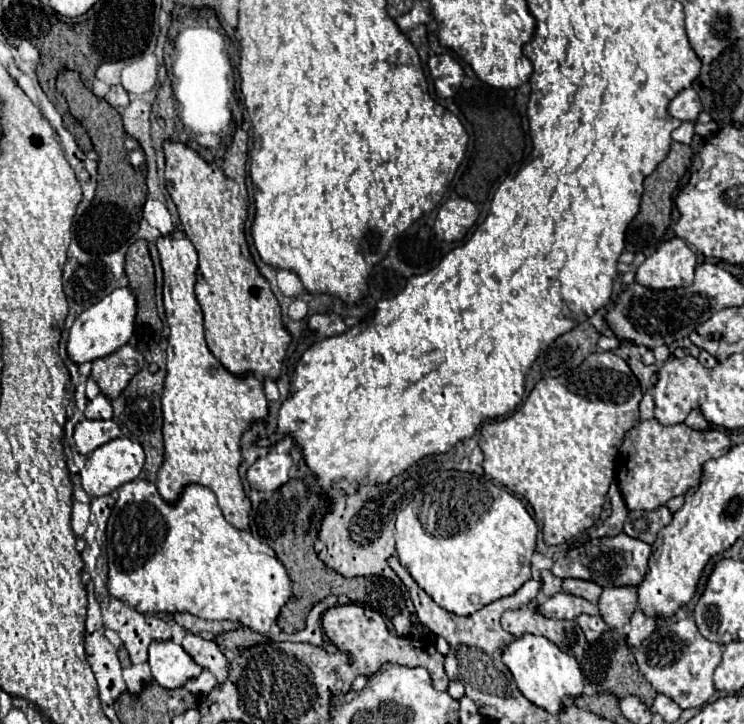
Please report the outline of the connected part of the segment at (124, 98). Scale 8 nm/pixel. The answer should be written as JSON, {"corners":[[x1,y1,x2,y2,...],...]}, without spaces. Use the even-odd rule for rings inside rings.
{"corners":[[112,86,110,92,104,96,104,100,106,100,108,104,112,104,114,108,122,110,122,108,128,106,128,92,126,92,122,86]]}

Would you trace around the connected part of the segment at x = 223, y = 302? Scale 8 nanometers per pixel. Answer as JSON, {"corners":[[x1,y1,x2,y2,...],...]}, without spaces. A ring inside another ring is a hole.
{"corners":[[236,130,226,156,212,164,180,142,166,142,164,154,166,190,178,208,182,228,200,260,196,296,204,312,208,348,230,374,268,376,276,382,282,374,282,362,292,336,284,328,280,304,268,280,254,264,246,242,244,226,250,206,246,190,248,134]]}

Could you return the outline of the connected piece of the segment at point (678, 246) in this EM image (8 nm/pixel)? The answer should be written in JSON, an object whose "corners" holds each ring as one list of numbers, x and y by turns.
{"corners":[[674,236,662,242,636,270,636,282,654,290,690,286,694,280,694,268,696,252,682,238]]}

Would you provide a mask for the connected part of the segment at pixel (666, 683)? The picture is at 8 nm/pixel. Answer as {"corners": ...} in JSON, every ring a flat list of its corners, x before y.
{"corners":[[688,616,684,620,658,628,634,650,634,656,642,676,656,688,656,692,666,694,680,708,700,708,716,692,712,674,722,660,722,652,724,646,706,640,698,632,694,620]]}

